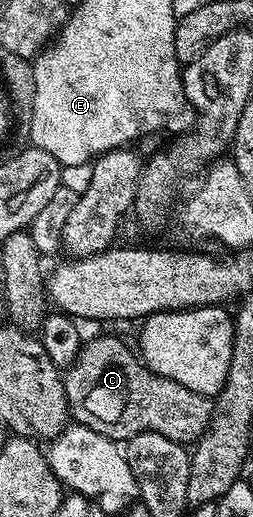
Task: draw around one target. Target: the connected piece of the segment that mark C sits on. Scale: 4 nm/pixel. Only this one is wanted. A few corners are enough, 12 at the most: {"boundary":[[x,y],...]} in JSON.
{"boundary":[[116,336],[62,375],[69,417],[127,442],[192,446],[213,397],[154,374]]}

